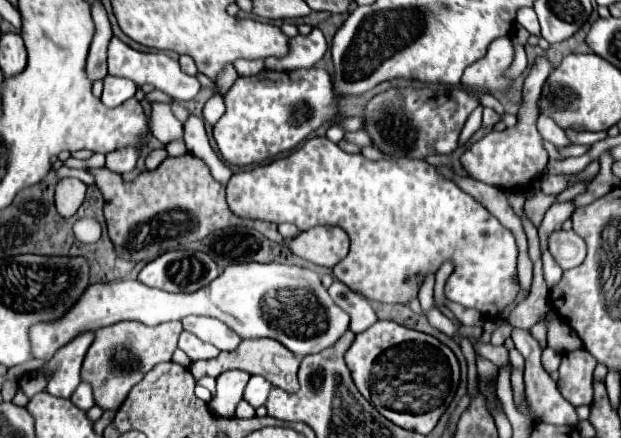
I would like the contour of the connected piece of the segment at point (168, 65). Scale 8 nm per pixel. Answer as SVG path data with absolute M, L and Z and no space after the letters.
M113 37L111 43L109 43L109 61L107 63L109 63L109 75L127 77L127 79L135 81L139 87L141 85L153 85L155 89L167 93L169 97L175 100L192 100L201 89L199 79L193 77L193 75L187 75L179 67L179 61L171 59L165 53L141 53L141 51L135 51L129 45L125 45L123 41L119 41L117 37Z

